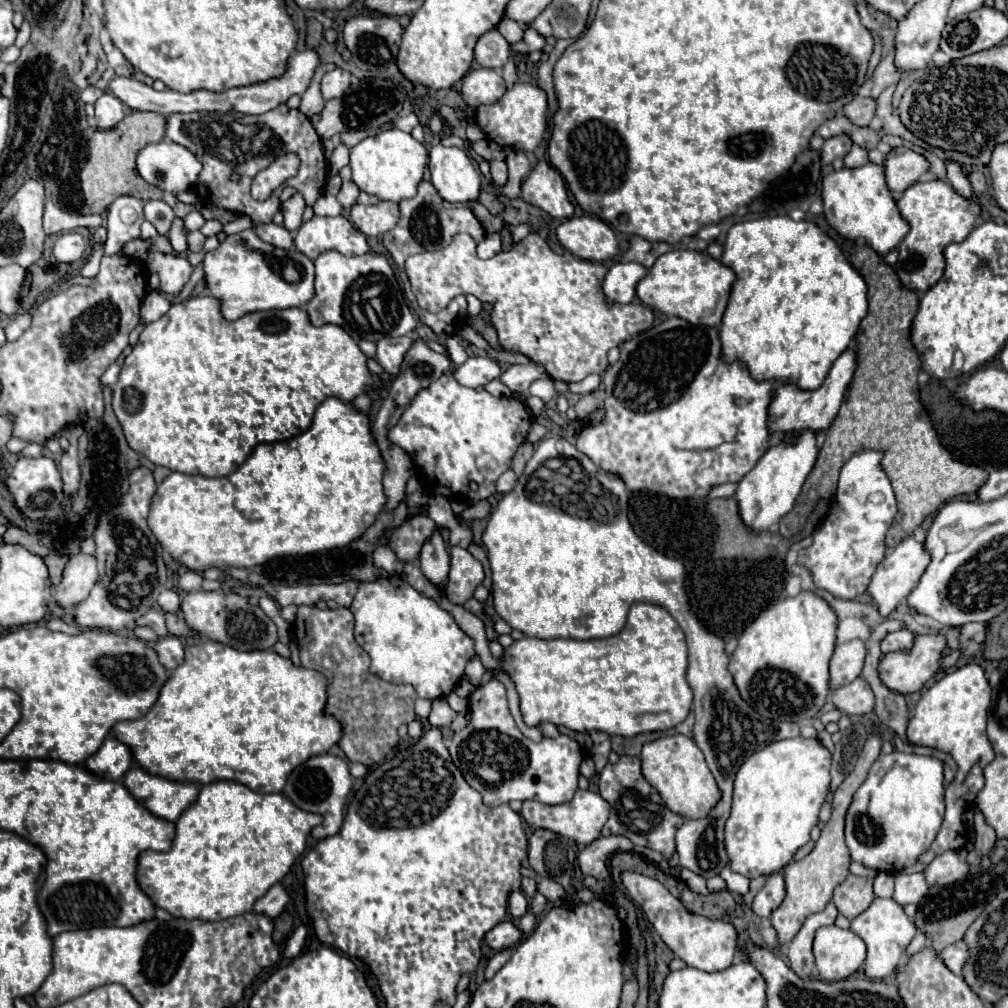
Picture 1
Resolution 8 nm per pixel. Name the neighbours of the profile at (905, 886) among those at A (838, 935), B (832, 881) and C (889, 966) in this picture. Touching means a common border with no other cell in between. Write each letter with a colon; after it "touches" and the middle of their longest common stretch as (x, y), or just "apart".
A: apart
B: apart
C: touches (897, 902)

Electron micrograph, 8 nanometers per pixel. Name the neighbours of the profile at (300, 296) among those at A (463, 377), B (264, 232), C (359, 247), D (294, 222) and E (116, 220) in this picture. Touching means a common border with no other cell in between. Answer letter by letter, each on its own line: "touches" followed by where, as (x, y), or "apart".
A: apart
B: touches (271, 243)
C: touches (303, 253)
D: apart
E: apart

